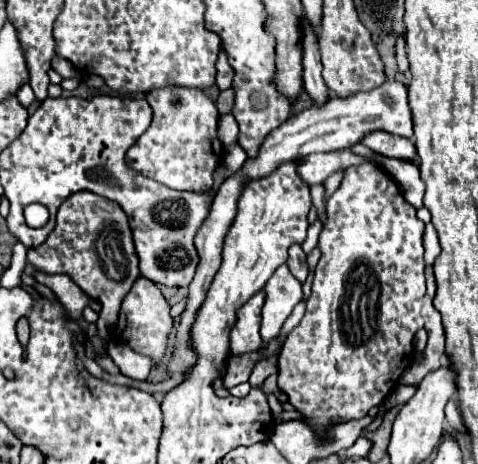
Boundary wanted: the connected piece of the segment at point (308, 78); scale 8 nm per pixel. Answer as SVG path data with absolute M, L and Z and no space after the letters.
M303 22L303 82L305 90L313 100L313 106L323 106L327 98L331 98L331 92L327 90L327 84L321 76L321 62L319 62L319 46L317 36L313 30Z

